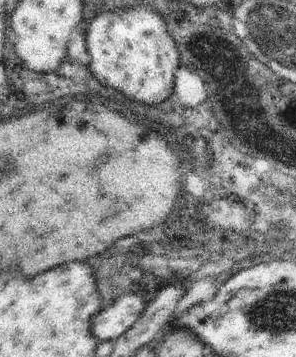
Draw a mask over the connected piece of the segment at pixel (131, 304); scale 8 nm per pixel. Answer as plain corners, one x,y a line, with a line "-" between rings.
139,294
110,303
94,320
94,333
101,341
118,341
145,315
149,303

